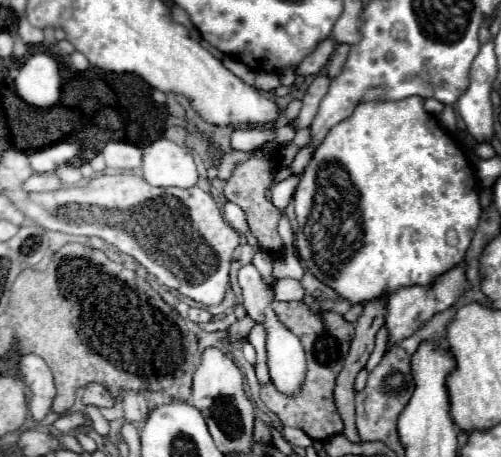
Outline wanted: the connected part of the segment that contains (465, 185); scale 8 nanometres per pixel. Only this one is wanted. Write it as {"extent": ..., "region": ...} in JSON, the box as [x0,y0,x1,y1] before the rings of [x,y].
{"extent":[295,96,481,304],"region":[[[411,96],[405,100],[371,100],[371,102],[359,102],[357,108],[349,118],[339,122],[327,138],[321,142],[321,146],[315,150],[309,166],[301,174],[301,180],[297,184],[295,196],[295,216],[297,216],[297,236],[295,244],[299,250],[299,256],[305,264],[305,268],[325,286],[333,288],[341,298],[349,300],[351,304],[367,304],[371,300],[389,298],[393,292],[409,286],[431,286],[441,274],[453,270],[457,264],[465,260],[465,252],[469,248],[469,242],[473,238],[473,232],[477,228],[477,214],[481,216],[481,204],[479,204],[479,188],[475,182],[475,174],[471,170],[471,164],[467,164],[465,154],[461,148],[449,138],[449,134],[439,122],[425,110],[425,100],[421,96]]]}

